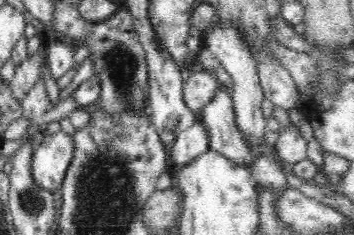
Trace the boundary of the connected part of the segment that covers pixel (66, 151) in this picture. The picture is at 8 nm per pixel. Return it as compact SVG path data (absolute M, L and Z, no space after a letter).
M62 130L44 134L43 139L32 155L32 178L38 188L54 193L62 188L75 147L72 137Z

